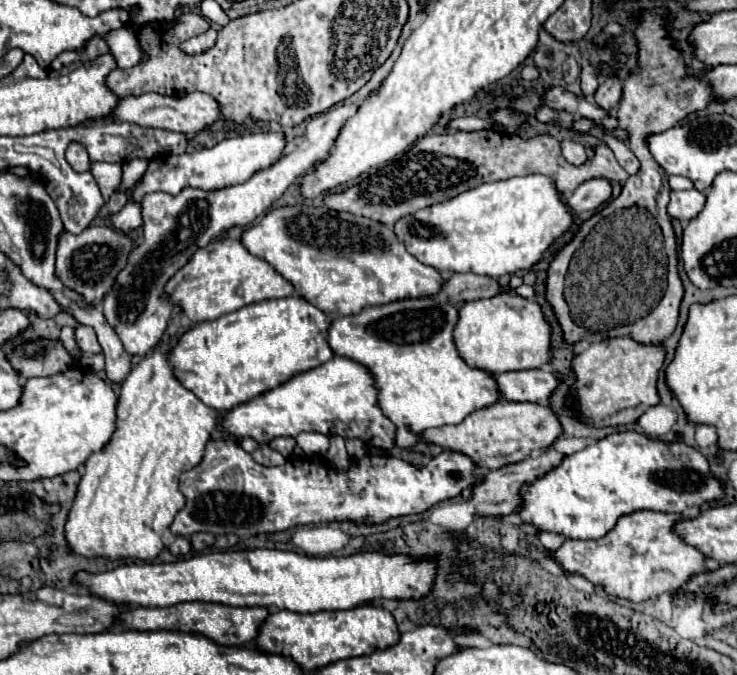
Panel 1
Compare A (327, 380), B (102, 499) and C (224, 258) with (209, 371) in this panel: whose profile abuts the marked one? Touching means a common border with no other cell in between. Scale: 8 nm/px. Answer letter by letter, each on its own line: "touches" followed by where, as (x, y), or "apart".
A: touches (282, 382)
B: touches (183, 384)
C: touches (243, 307)

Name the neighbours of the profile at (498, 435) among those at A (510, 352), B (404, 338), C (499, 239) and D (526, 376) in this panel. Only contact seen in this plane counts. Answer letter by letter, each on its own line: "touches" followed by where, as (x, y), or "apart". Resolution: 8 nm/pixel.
A: apart
B: touches (461, 420)
C: apart
D: touches (524, 401)

